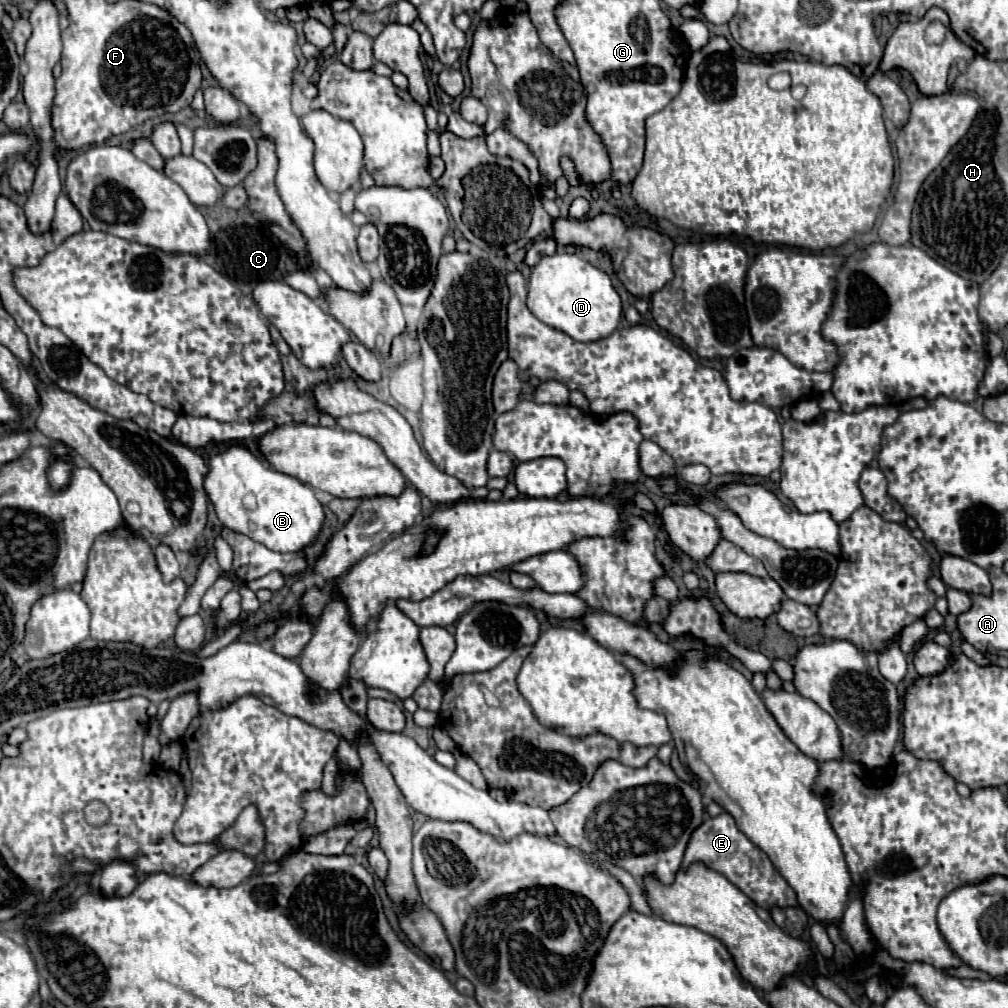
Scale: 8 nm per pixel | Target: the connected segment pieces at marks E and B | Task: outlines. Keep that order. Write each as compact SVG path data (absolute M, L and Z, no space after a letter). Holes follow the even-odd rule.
M722 812L720 816L714 816L714 818L706 818L692 832L690 844L686 846L686 852L684 852L682 866L688 868L692 862L704 862L708 868L726 876L734 886L738 886L760 908L770 910L772 906L780 906L780 908L798 906L796 892L780 876L780 872L770 862L770 858L738 830L734 818L728 812Z
M244 444L228 446L208 460L204 490L226 528L250 536L274 552L298 552L310 546L324 522L322 504L318 502L312 486L294 476L276 472ZM250 492L254 492L258 508L242 510L242 498Z

